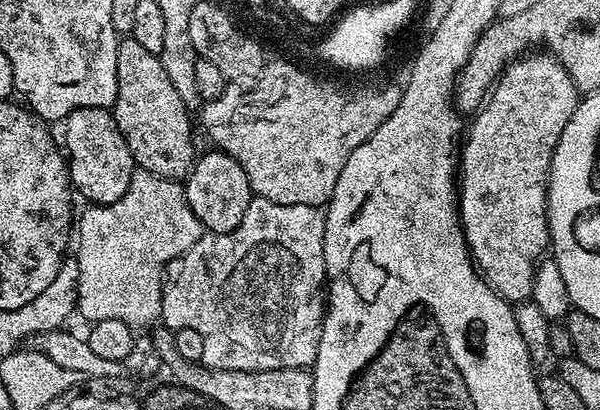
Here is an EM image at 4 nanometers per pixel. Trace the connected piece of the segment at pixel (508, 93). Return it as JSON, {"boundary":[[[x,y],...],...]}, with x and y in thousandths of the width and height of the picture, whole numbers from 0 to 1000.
{"boundary":[[[880,127],[845,159],[845,168],[838,173],[837,190],[825,202],[822,217],[813,227],[802,266],[783,290],[783,298],[787,295],[785,310],[780,317],[777,310],[775,344],[768,356],[768,393],[762,405],[765,541],[772,551],[772,573],[778,588],[778,602],[785,610],[785,627],[798,666],[812,680],[812,695],[827,717],[835,720],[843,737],[867,741],[877,739],[883,729],[892,656],[913,612],[918,568],[912,554],[912,432],[918,417],[922,371],[928,363],[928,341],[935,341],[935,322],[942,322],[942,302],[948,302],[955,273],[965,261],[967,237],[965,217],[955,205],[955,195],[927,141],[910,127]]]}

